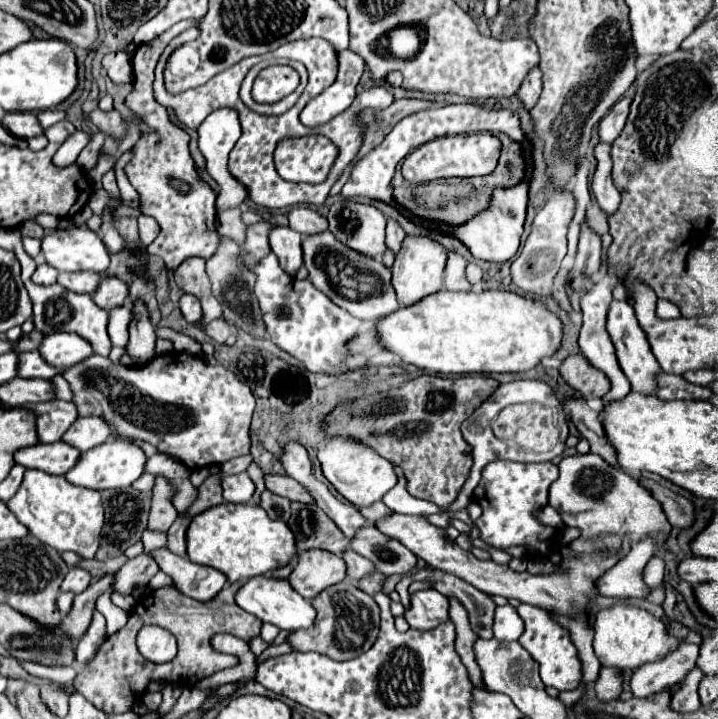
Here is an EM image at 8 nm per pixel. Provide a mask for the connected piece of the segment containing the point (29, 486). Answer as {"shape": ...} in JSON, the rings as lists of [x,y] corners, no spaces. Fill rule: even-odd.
{"shape":[[[27,470],[17,494],[7,502],[7,506],[17,516],[17,520],[21,520],[29,528],[29,532],[35,538],[55,548],[57,552],[73,551],[84,559],[95,558],[101,540],[101,526],[105,520],[101,494],[97,490],[79,488],[67,482],[65,476],[53,476],[41,470]]]}

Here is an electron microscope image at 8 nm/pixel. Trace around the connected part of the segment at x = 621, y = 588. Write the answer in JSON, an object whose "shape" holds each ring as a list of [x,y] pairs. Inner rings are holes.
{"shape":[[[651,538],[641,540],[631,548],[631,552],[615,564],[611,570],[601,574],[595,580],[595,590],[601,596],[635,596],[635,598],[647,598],[647,588],[641,578],[643,568],[653,556],[655,542]]]}

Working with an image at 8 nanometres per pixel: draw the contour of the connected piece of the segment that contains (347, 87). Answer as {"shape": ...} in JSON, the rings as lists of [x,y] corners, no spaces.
{"shape":[[[351,50],[339,52],[339,72],[335,82],[323,90],[319,96],[311,98],[311,102],[301,112],[301,124],[315,128],[329,120],[333,120],[337,114],[345,112],[353,98],[355,88],[365,70],[365,62]]]}

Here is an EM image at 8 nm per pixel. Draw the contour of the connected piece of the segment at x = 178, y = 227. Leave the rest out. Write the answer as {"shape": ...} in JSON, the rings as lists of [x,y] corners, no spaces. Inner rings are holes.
{"shape":[[[181,20],[177,24],[179,24],[177,30],[173,26],[167,32],[163,32],[161,36],[157,36],[151,44],[149,42],[141,44],[135,50],[135,56],[133,56],[133,90],[125,98],[125,104],[129,106],[129,110],[139,120],[143,120],[149,128],[153,128],[153,132],[143,132],[139,142],[133,146],[135,156],[125,166],[125,174],[131,182],[131,186],[139,192],[139,202],[141,202],[139,212],[145,216],[151,214],[161,228],[161,232],[153,240],[153,244],[147,246],[147,252],[163,258],[167,268],[177,268],[185,258],[191,258],[191,256],[209,258],[217,250],[217,242],[219,242],[219,234],[215,228],[215,214],[217,214],[215,212],[215,194],[213,194],[211,186],[205,184],[201,180],[201,176],[197,174],[195,160],[191,158],[189,148],[187,148],[189,134],[169,120],[167,110],[160,112],[160,104],[155,102],[155,98],[153,98],[154,71],[157,60],[171,38],[181,34]],[[171,176],[189,182],[193,186],[191,192],[179,194],[177,190],[173,190],[167,182]]]}

